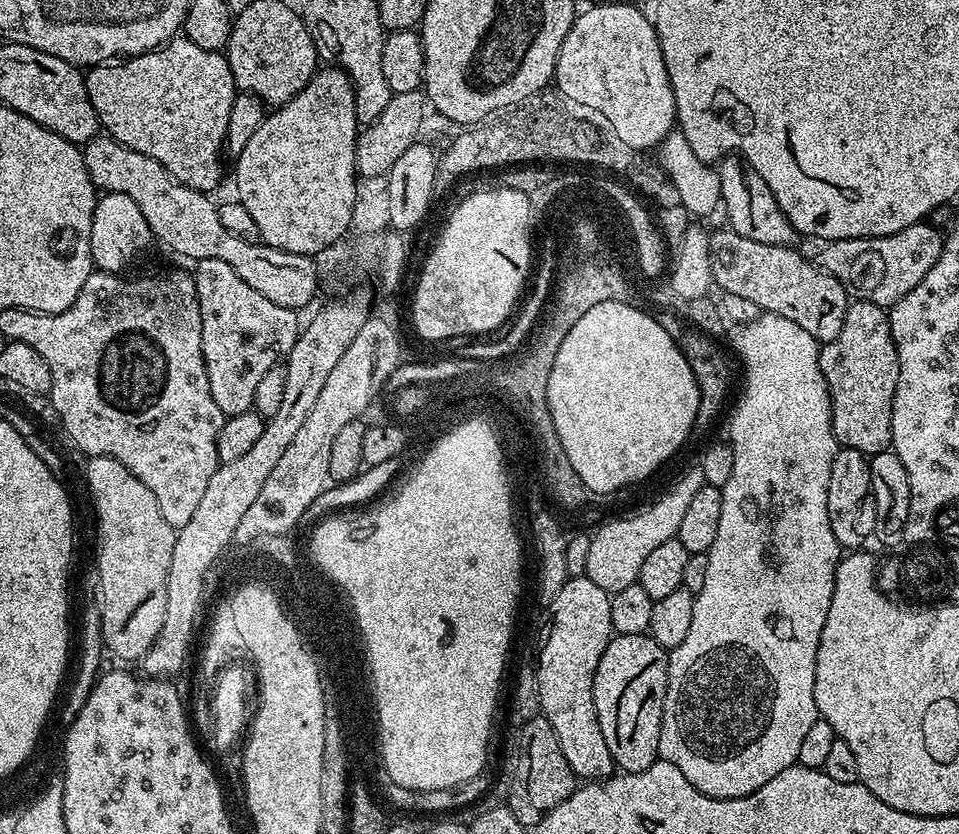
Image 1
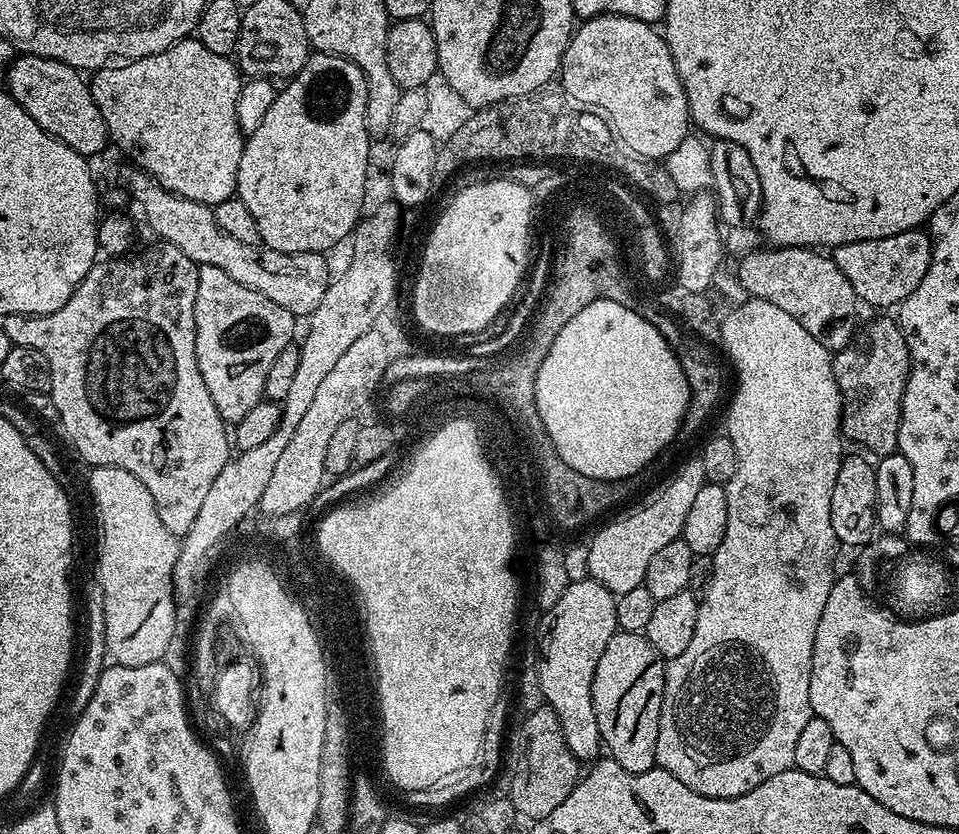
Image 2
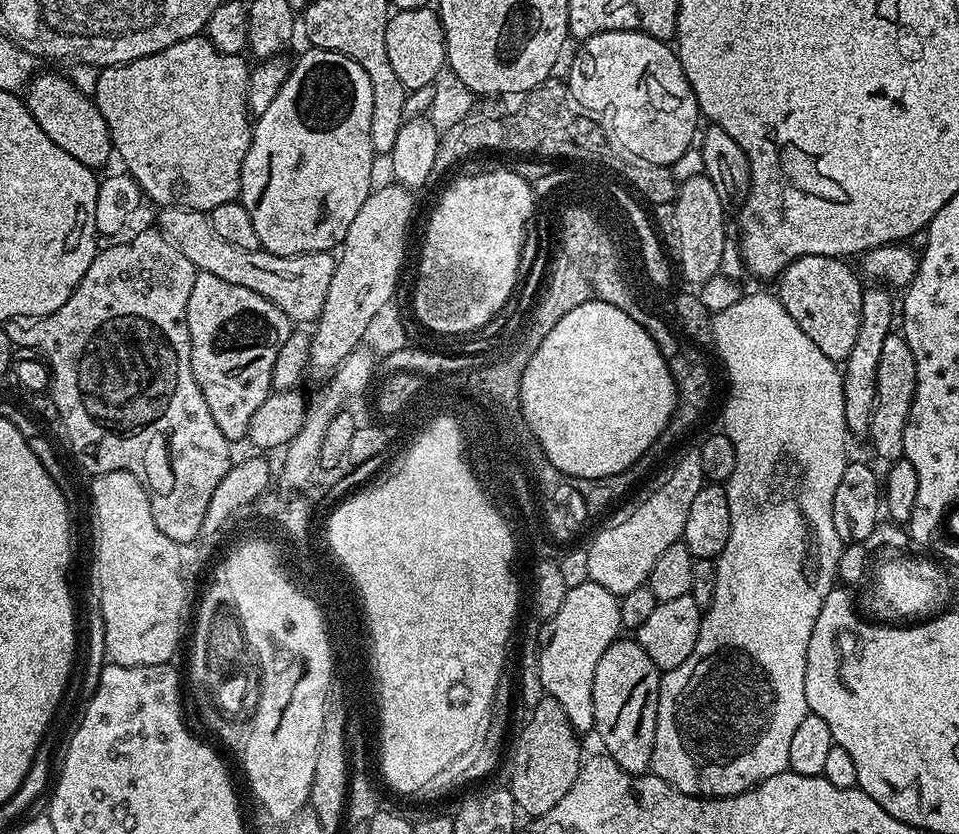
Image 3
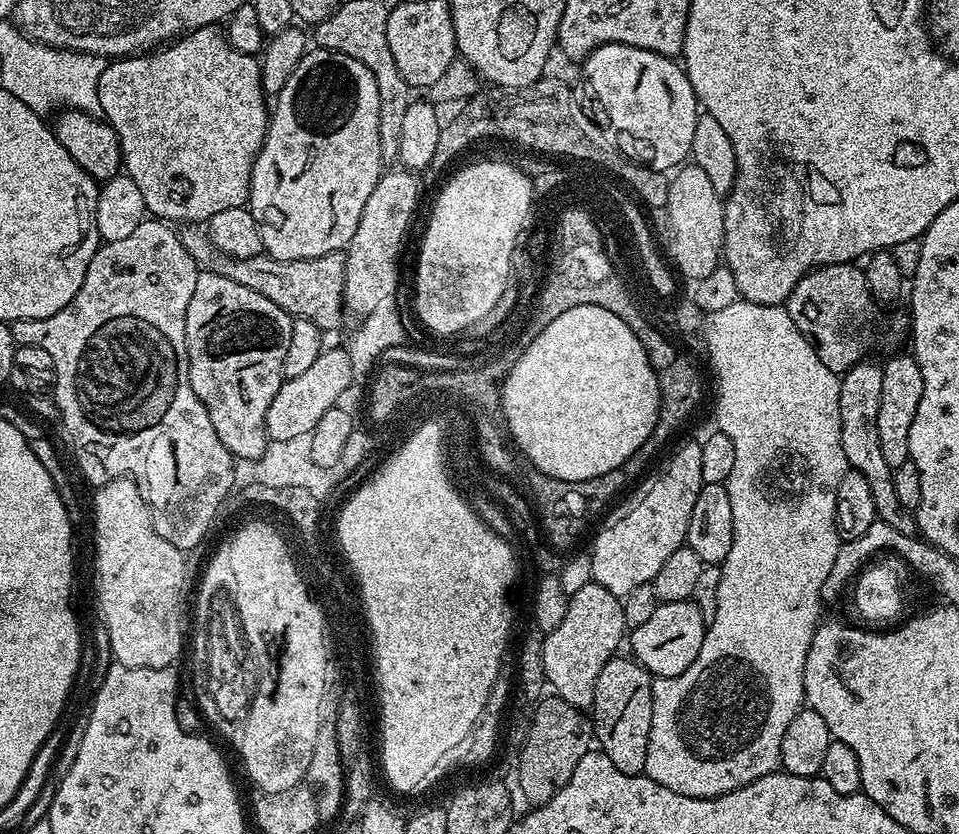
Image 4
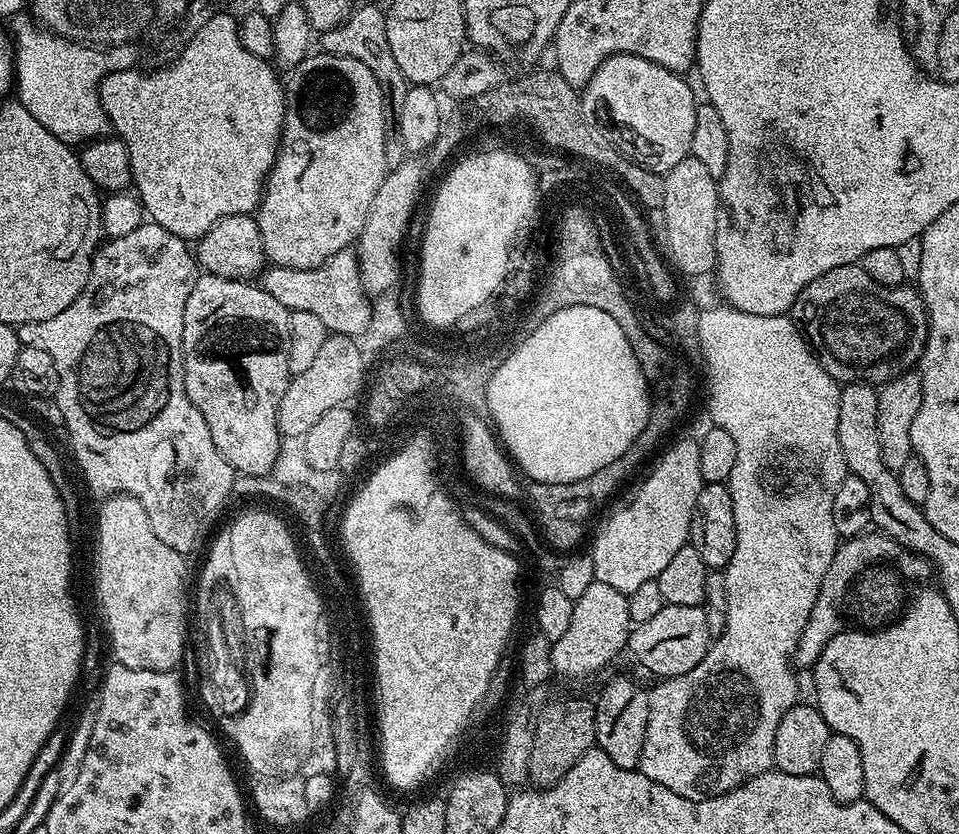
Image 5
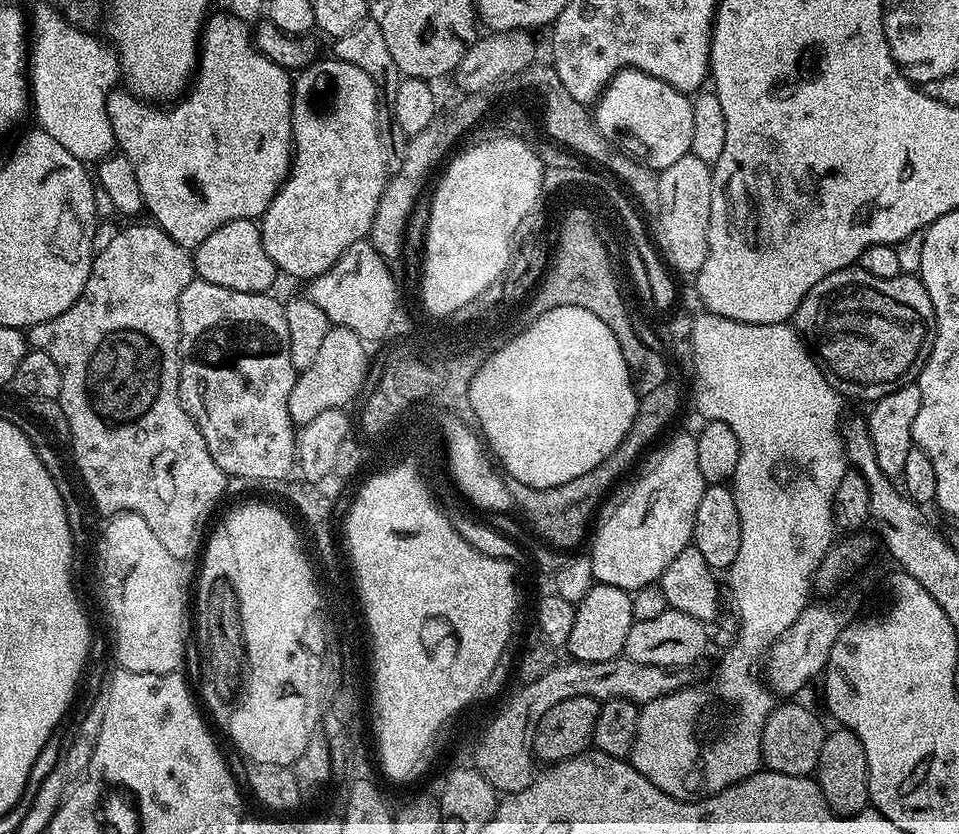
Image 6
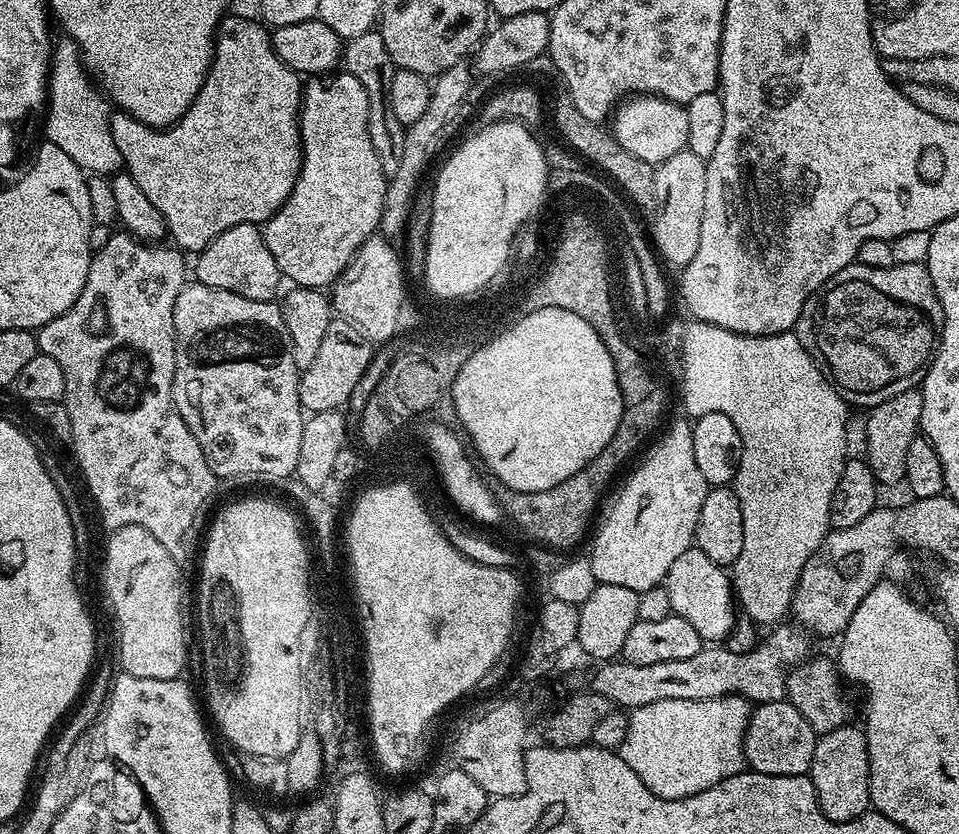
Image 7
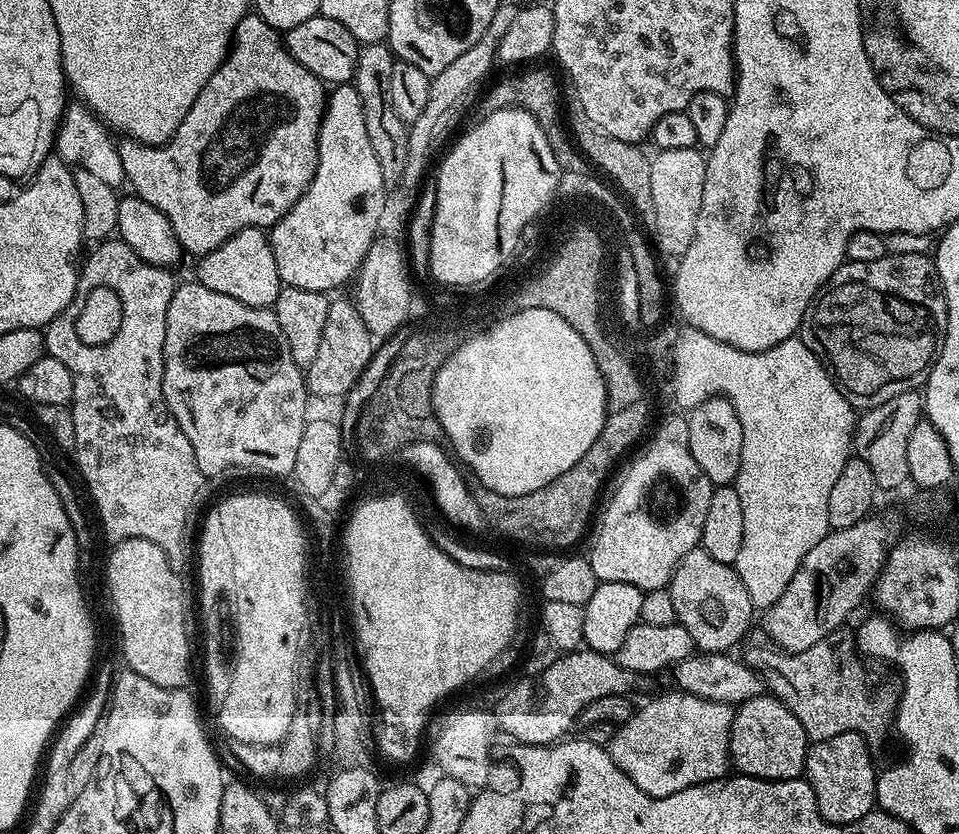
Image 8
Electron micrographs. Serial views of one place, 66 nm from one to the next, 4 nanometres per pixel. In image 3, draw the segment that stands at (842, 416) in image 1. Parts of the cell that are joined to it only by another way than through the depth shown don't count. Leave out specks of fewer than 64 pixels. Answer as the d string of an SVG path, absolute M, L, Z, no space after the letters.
M890 334L882 342L882 358L876 371L876 409L868 427L867 439L872 440L872 448L884 459L884 462L901 459L904 455L904 431L910 414L910 406L914 402L916 389L916 367L914 354L910 354L910 346L904 341L903 335Z

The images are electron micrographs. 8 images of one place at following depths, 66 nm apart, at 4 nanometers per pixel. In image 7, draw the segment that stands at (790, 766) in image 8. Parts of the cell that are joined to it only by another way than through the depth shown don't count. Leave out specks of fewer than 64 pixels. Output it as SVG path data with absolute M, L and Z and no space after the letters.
M786 698L778 702L756 704L752 709L752 721L744 739L744 758L753 772L775 776L808 776L812 771L814 746L818 734L798 714L798 710Z

